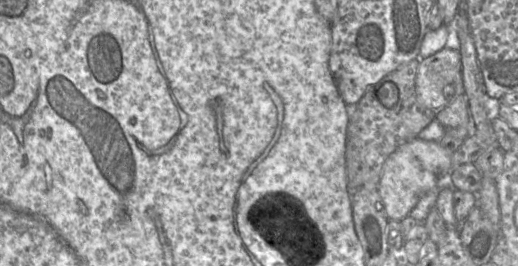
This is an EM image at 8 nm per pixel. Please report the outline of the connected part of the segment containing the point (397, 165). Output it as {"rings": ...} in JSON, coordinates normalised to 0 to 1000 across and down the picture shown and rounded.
{"rings":[[[805,515],[770,549],[741,609],[730,684],[730,722],[749,823],[774,831],[790,812],[817,729],[869,699],[867,654],[873,635],[873,568],[846,534]]]}

